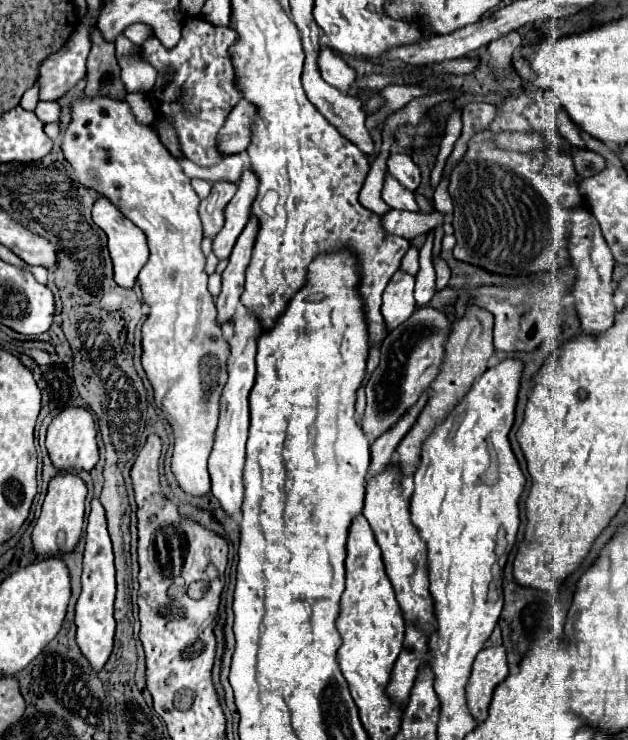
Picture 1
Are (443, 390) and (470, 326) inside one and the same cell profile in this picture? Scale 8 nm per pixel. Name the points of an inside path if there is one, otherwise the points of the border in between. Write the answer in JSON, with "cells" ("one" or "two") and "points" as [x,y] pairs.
{"cells":"one","points":[[455,358],[469,327]]}

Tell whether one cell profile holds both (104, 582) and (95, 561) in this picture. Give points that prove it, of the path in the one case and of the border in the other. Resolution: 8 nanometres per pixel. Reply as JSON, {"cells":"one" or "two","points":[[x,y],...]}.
{"cells":"one","points":[[104,563]]}

